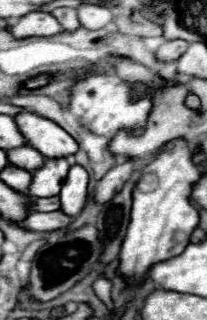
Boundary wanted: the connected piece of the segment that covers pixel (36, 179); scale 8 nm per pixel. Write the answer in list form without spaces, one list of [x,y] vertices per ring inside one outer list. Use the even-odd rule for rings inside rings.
[[[47,159],[39,169],[33,171],[33,181],[29,185],[29,197],[53,197],[59,195],[61,183],[69,171],[69,163],[61,159]]]

